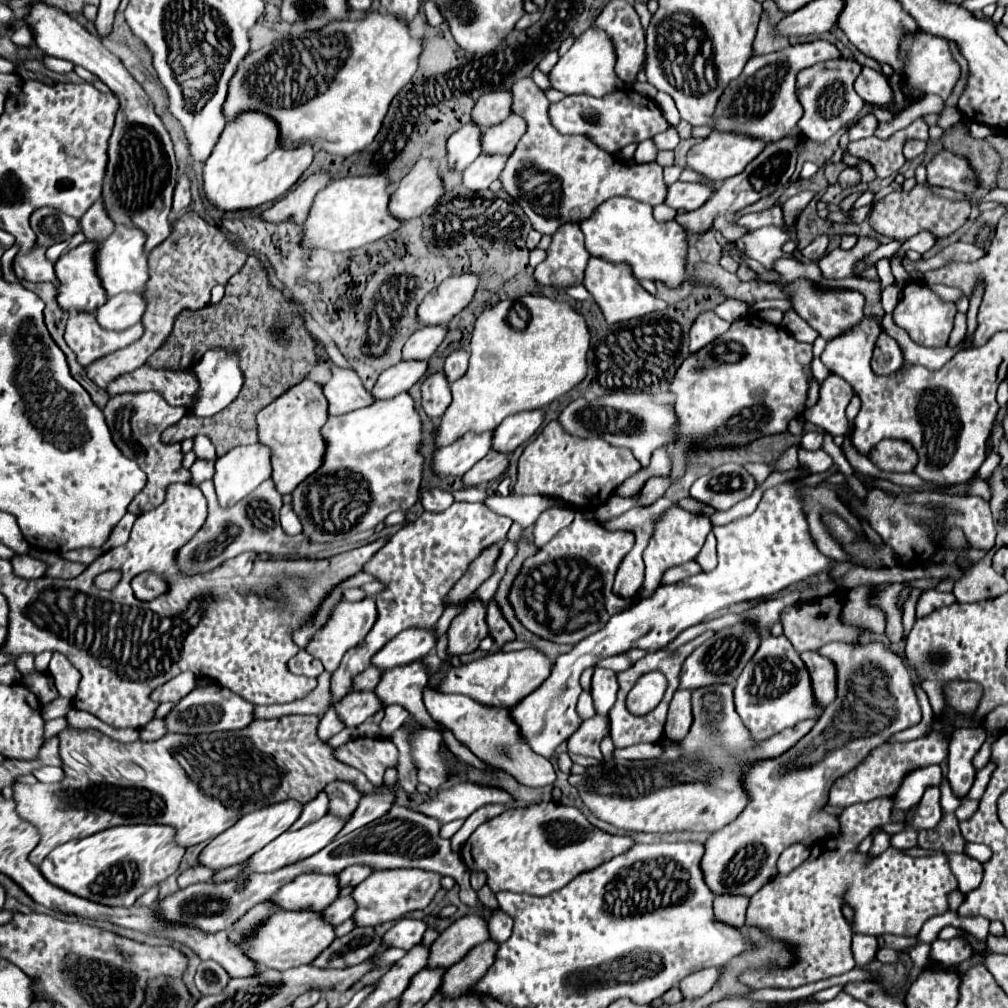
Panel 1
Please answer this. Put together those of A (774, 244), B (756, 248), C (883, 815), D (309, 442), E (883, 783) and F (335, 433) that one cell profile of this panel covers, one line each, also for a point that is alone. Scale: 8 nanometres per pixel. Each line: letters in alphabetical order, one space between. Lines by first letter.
A B
C
D
E
F

